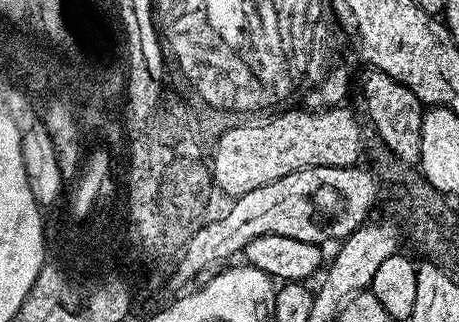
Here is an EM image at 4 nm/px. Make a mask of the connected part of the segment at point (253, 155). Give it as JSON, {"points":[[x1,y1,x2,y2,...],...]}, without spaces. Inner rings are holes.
{"points":[[301,108,288,110,285,114,276,114,265,122,248,122,240,127,230,128,221,133,215,140,216,151,212,154,210,169,215,189,229,194,229,199,241,198,246,192,254,192,254,188,262,188,262,184,274,184,274,180,282,180,282,176,290,176,290,172,298,172,302,168,315,166,354,166,360,159,360,126,356,118,345,108,329,108,315,112]]}

